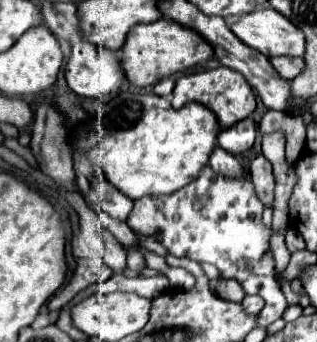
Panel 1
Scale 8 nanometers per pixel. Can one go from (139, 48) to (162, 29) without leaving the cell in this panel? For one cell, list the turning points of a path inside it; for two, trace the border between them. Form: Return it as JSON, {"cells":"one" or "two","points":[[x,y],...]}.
{"cells":"one","points":[[148,33]]}

